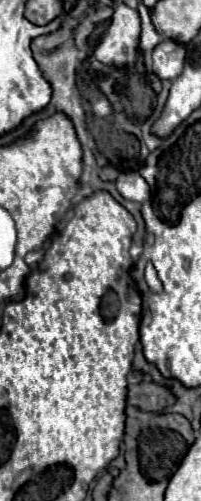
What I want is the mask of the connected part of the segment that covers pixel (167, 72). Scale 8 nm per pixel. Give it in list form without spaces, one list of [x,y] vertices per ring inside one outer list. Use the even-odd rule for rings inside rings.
[[[165,40],[153,50],[153,72],[159,78],[173,80],[175,76],[181,74],[183,60],[185,60],[185,48],[177,42]]]

